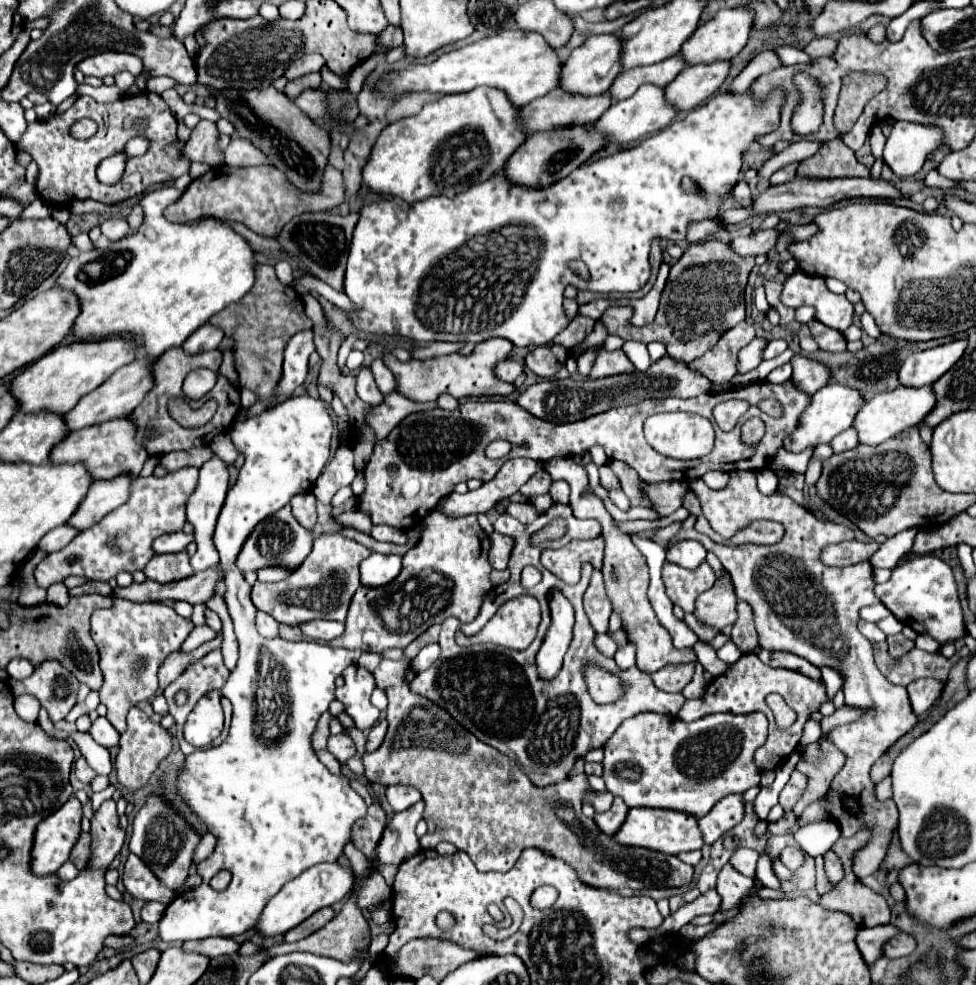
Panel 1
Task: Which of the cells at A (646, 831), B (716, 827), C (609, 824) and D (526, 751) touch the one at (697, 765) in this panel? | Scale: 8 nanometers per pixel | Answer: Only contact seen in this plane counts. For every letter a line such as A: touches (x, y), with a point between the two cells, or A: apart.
A: touches (665, 809)
B: touches (718, 801)
C: touches (623, 801)
D: touches (635, 716)

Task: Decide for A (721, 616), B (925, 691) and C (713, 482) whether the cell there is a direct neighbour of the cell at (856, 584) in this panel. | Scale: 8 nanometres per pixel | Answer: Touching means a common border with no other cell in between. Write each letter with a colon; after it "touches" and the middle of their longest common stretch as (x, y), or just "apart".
A: touches (732, 583)
B: touches (909, 702)
C: touches (715, 489)

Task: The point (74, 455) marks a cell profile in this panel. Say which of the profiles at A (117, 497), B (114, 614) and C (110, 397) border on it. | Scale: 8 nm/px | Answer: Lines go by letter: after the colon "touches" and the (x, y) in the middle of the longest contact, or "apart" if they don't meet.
A: touches (114, 477)
B: apart
C: touches (96, 423)

